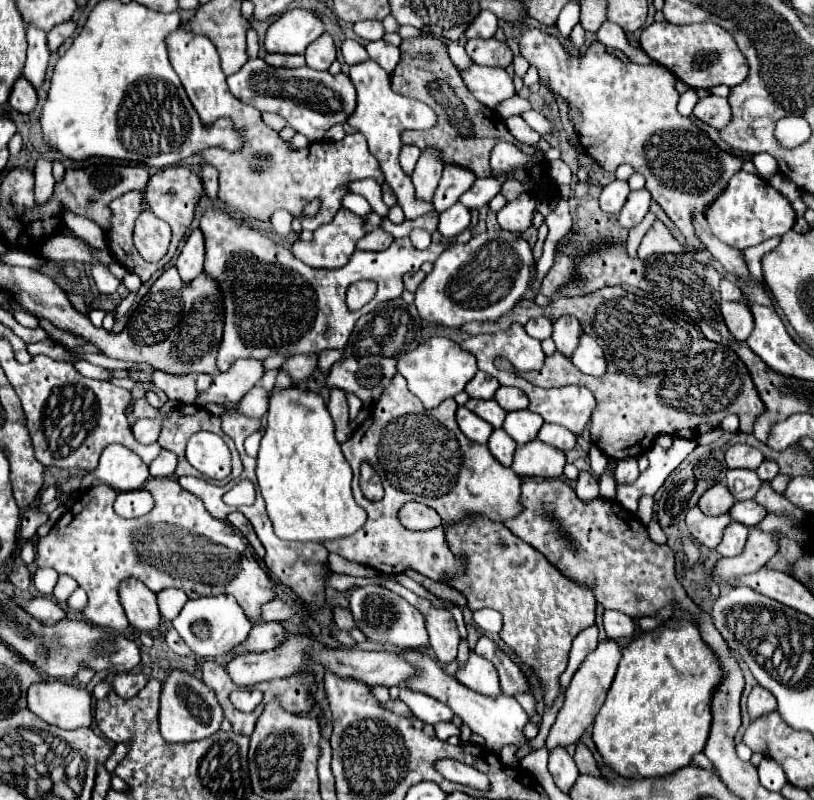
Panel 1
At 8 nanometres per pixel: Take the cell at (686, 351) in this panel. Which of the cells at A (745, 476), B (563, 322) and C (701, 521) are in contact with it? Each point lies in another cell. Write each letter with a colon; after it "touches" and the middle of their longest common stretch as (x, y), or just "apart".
A: apart
B: touches (573, 316)
C: apart

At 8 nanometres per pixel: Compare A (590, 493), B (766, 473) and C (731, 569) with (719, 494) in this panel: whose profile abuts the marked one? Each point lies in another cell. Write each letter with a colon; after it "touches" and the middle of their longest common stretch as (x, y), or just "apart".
A: apart
B: apart
C: apart

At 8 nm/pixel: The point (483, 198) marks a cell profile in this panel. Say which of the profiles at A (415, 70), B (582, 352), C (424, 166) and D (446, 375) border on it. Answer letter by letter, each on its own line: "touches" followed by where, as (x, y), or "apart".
A: touches (484, 178)
B: apart
C: apart
D: apart

